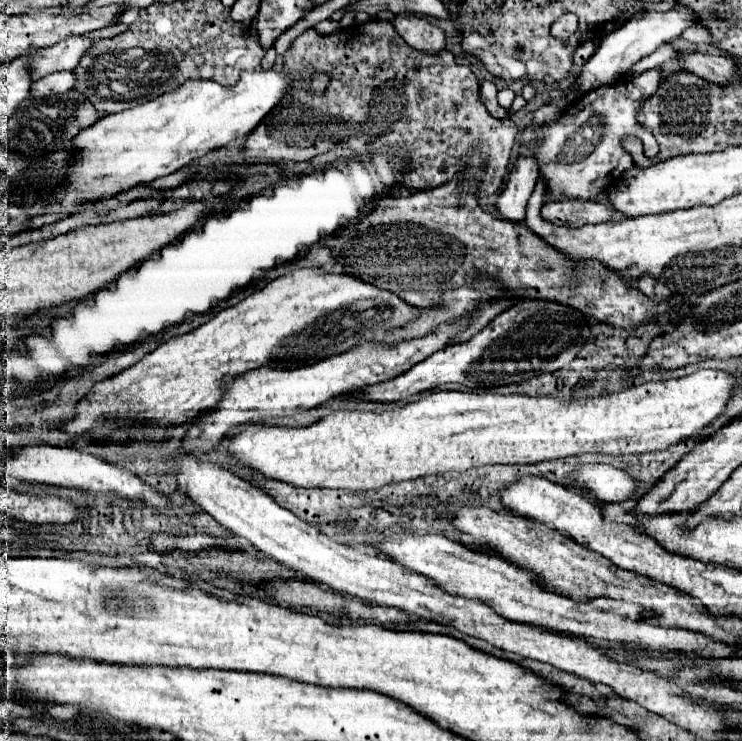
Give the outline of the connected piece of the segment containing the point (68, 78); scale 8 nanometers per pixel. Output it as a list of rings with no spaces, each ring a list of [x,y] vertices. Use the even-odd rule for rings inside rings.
[[[54,72],[52,76],[36,80],[30,88],[30,96],[32,98],[60,96],[72,88],[74,88],[74,72]]]

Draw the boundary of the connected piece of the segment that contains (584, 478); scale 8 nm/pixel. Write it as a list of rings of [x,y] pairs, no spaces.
[[[580,464],[576,466],[574,478],[580,486],[588,488],[590,494],[594,494],[600,502],[608,502],[608,504],[622,504],[628,514],[632,514],[632,506],[634,506],[634,480],[610,466],[610,464]]]

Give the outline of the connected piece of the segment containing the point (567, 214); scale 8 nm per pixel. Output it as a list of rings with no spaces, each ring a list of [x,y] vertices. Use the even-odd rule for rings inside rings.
[[[564,200],[548,202],[542,206],[540,216],[554,226],[580,228],[584,224],[608,222],[612,218],[612,208],[606,202],[584,202],[584,200]]]

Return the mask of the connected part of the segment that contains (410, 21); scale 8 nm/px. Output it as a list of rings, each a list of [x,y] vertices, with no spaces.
[[[396,14],[392,20],[396,32],[414,48],[424,52],[440,52],[444,50],[444,32],[430,24],[426,18],[418,18],[416,14]]]

